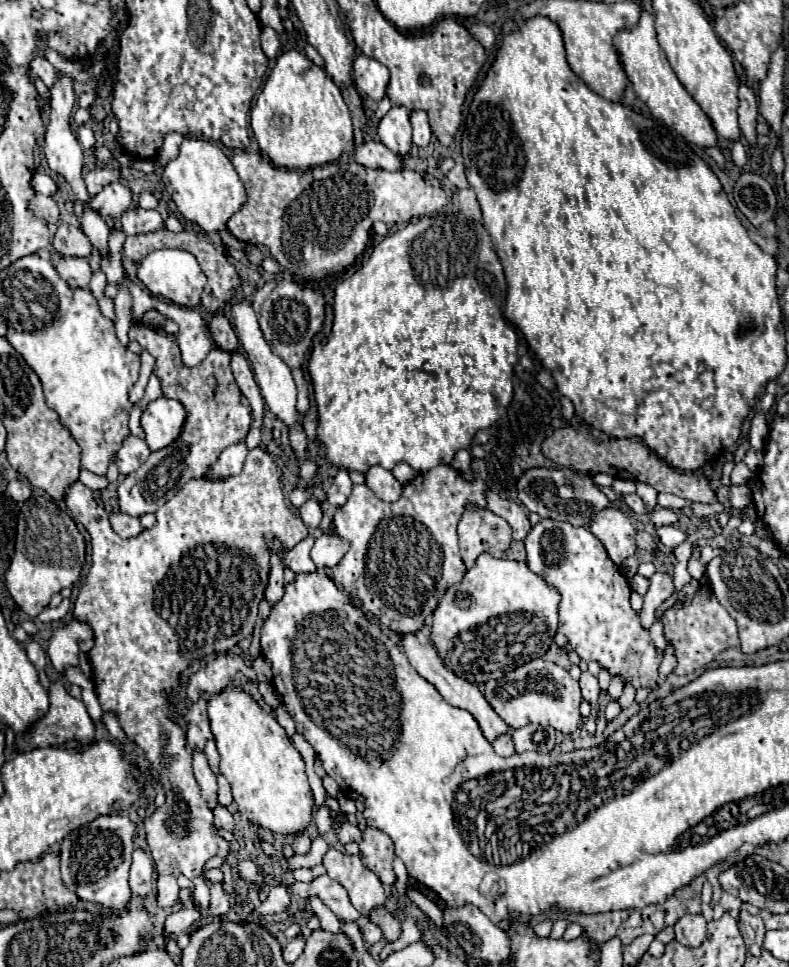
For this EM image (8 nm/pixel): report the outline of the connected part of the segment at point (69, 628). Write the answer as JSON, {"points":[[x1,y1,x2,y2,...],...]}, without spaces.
{"points":[[68,619,64,627,58,627,48,643,48,657,56,671,64,671,68,665,78,665,78,653,80,641,92,639,94,633,90,625,86,625,80,619]]}

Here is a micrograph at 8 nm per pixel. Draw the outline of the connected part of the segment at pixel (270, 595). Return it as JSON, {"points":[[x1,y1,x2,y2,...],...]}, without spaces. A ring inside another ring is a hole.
{"points":[[272,555,272,573,268,577,266,601,270,605,276,605,282,597,284,597,284,565,280,561,280,555]]}

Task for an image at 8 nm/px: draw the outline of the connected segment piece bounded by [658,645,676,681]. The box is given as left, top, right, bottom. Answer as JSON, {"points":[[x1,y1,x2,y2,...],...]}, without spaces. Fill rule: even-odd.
{"points":[[668,645,666,653,664,653,664,659,662,659,662,663,660,663,660,669,658,669,658,673,660,673,660,681,664,681,664,679,666,679,666,677,672,673,674,665,676,665,674,649,670,649,670,645]]}

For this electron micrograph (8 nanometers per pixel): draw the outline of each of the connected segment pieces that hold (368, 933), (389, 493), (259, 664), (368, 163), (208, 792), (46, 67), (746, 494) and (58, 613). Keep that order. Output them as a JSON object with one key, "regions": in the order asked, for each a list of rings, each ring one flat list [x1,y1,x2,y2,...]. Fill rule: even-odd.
{"regions":[[[368,921,368,923,362,923,360,931,362,931,362,937,364,937,364,941,366,941,368,945,374,945,374,943,378,943,378,941,382,939,380,929,378,929,376,925,372,925,370,921]],[[374,465,372,469,366,471,366,485,382,499,388,503,394,503,402,495,402,483,384,467]],[[260,655,260,657,256,657,256,659,252,661,252,669,256,671,258,681,270,683,270,679,272,679,272,663,270,663,264,655]],[[366,141,354,151,354,161,362,167,370,169,386,169,386,171,398,171,404,157,396,157,396,153,388,151,382,143]],[[202,751,192,753,192,763,194,763,194,777,204,793,204,799,208,801,208,807,212,809,216,805,216,777,208,765,208,759]],[[36,57,36,59,32,61,32,73,34,73,36,77,40,77,46,87,52,87,52,85,60,79,58,71,56,71,46,59,42,59,42,57]],[[732,485,729,500,733,508,742,509,752,503,752,494,747,485]],[[62,599,62,603,56,609,50,609,48,613,40,613,38,619,46,621,46,623,54,623,54,621,62,621,70,611,70,599]]]}

